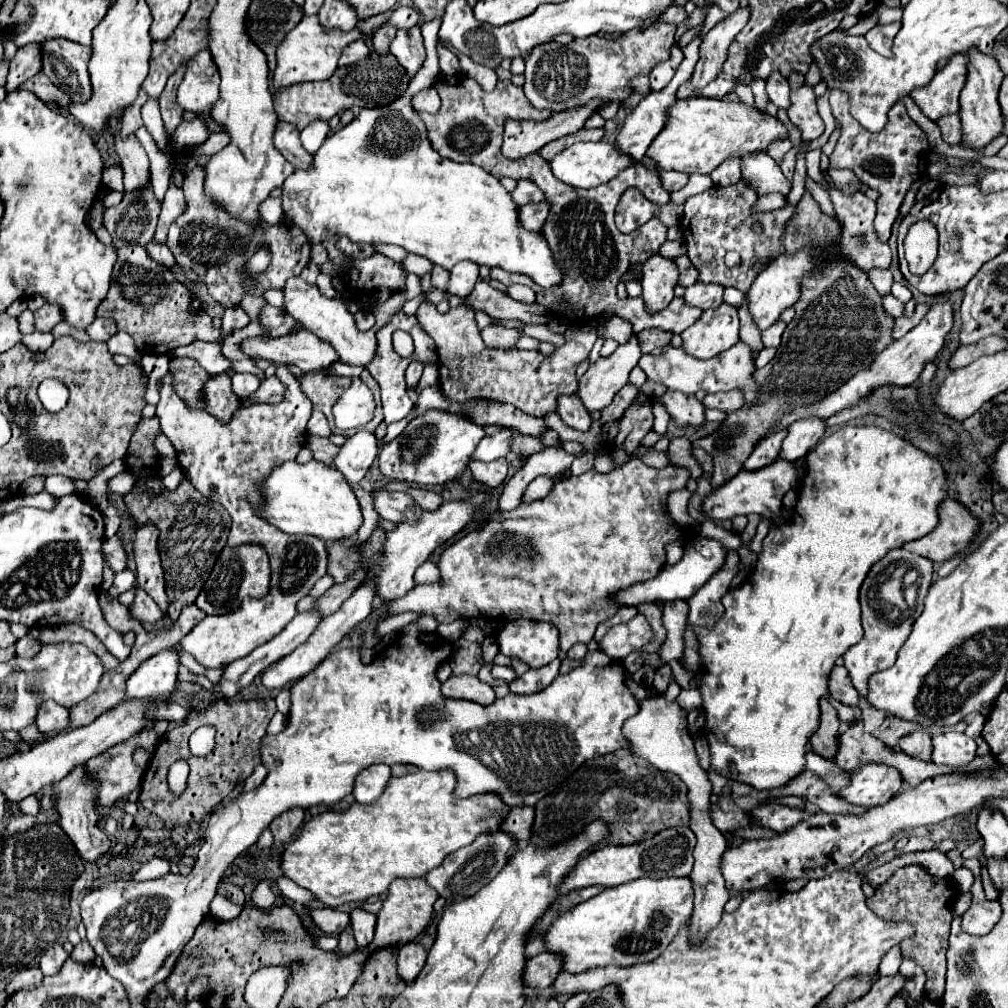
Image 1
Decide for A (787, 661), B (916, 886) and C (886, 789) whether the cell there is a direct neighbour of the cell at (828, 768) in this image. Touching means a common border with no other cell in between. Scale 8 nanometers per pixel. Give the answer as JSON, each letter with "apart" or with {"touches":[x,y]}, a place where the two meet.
{"A":{"touches":[805,758]},"B":"apart","C":{"touches":[846,785]}}

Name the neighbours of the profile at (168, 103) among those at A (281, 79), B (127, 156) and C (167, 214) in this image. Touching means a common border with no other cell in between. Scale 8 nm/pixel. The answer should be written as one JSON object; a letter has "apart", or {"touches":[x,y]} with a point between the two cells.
{"A":"apart","B":"apart","C":"apart"}

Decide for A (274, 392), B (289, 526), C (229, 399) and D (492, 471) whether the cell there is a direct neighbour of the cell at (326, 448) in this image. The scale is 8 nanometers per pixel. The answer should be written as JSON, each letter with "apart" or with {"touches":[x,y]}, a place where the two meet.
{"A":"apart","B":{"touches":[323,462]},"C":"apart","D":"apart"}

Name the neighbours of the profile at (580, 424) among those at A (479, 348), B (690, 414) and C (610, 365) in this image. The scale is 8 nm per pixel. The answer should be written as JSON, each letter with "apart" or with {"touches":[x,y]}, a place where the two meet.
{"A":{"touches":[562,395]},"B":"apart","C":{"touches":[582,403]}}

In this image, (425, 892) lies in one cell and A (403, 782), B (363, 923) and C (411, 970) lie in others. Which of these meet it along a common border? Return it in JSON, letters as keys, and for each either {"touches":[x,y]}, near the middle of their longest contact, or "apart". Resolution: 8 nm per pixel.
{"A":{"touches":[405,878]},"B":{"touches":[374,927]},"C":{"touches":[406,943]}}

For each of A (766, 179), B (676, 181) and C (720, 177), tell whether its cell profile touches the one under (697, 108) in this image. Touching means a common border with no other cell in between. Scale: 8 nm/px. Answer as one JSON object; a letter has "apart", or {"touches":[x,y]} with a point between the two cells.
{"A":{"touches":[752,154]},"B":{"touches":[677,171]},"C":{"touches":[725,160]}}

